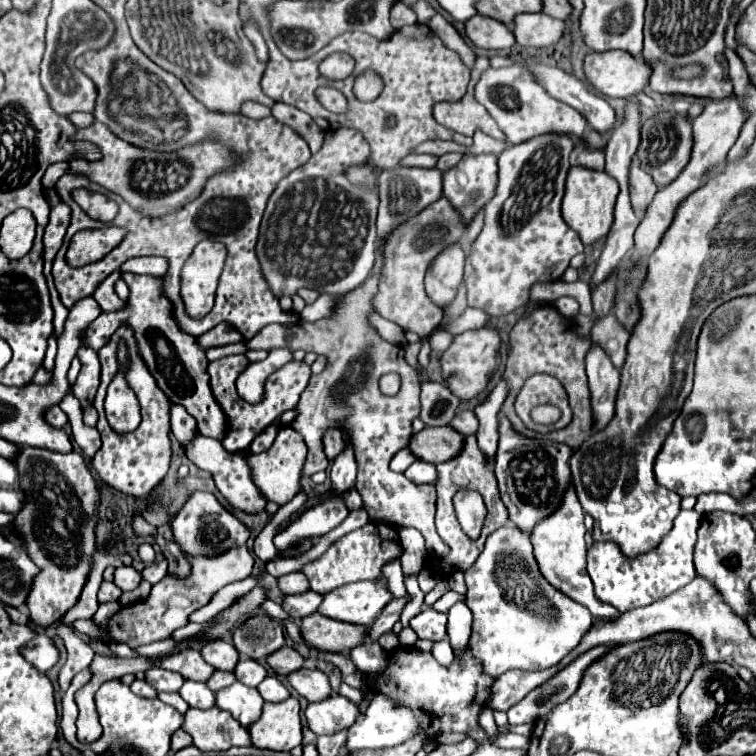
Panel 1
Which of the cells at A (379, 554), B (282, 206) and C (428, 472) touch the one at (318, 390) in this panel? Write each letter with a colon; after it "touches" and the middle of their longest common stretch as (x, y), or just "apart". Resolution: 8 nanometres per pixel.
A: touches (383, 522)
B: touches (365, 279)
C: touches (415, 481)

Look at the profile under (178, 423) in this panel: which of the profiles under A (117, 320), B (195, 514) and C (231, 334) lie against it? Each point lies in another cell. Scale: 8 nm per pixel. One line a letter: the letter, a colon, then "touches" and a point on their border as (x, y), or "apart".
A: touches (186, 411)
B: apart
C: apart

